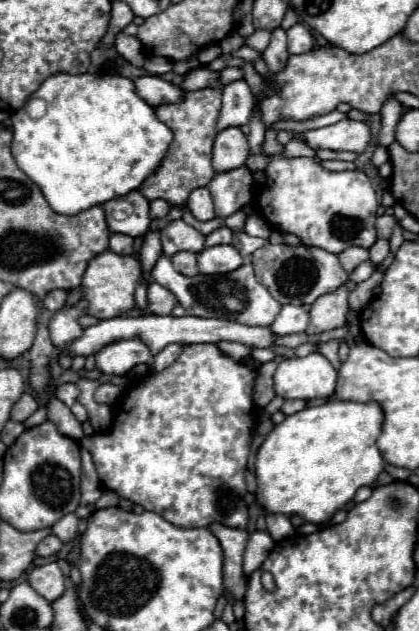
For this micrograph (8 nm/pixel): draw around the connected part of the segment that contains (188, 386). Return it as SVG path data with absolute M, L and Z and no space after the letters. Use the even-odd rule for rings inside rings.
M216 343L186 345L170 367L146 375L122 395L114 407L110 433L84 437L80 445L92 453L102 485L142 505L146 511L156 511L178 527L208 527L218 521L226 527L244 529L248 525L248 507L238 491L246 491L244 469L250 453L252 427L256 425L256 405L252 401L254 377L256 373L244 363L240 365L218 351Z

